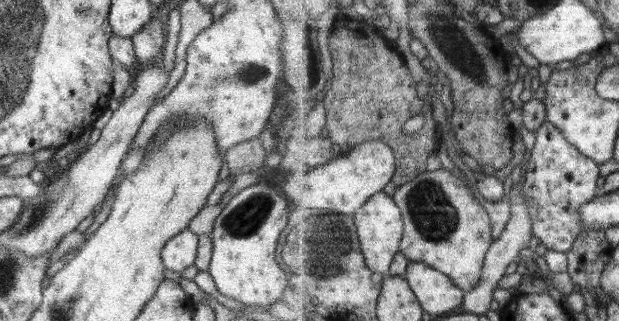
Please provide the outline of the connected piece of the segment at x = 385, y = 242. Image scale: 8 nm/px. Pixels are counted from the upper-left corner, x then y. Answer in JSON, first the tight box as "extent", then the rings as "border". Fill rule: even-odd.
{"extent":[355,192,406,274],"border":[[[384,192],[372,198],[362,210],[355,214],[359,234],[364,246],[365,255],[369,265],[378,272],[388,274],[392,265],[397,261],[398,253],[402,248],[402,242],[406,237],[406,217],[403,209],[396,202],[394,196]]]}

